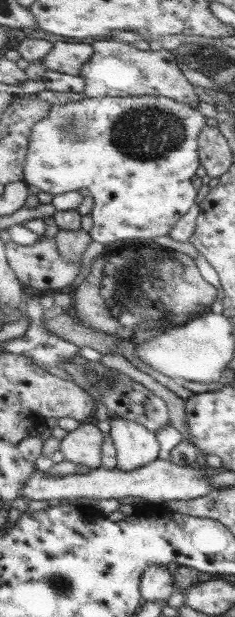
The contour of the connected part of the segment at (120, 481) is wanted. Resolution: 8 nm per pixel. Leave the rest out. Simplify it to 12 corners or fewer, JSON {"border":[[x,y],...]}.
{"border":[[154,459],[134,471],[102,466],[50,476],[34,469],[22,497],[34,501],[142,497],[189,500],[210,475]]}

